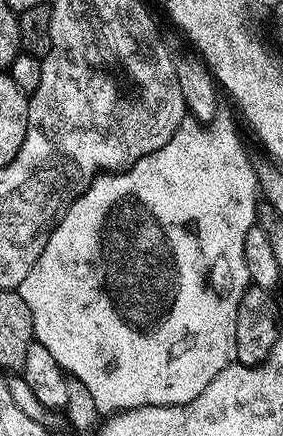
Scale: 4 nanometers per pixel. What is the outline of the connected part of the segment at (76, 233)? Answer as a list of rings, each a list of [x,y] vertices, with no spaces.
[[[186,117],[179,129],[175,129],[171,141],[163,145],[163,149],[147,153],[147,157],[116,173],[98,174],[57,222],[49,235],[47,245],[43,245],[43,253],[39,253],[39,261],[31,265],[31,273],[23,277],[16,289],[23,301],[27,301],[27,309],[31,309],[34,340],[41,343],[43,349],[51,352],[51,357],[55,357],[66,376],[82,382],[87,387],[101,413],[122,413],[136,407],[183,405],[199,397],[199,393],[203,393],[203,389],[207,389],[207,385],[215,381],[217,374],[227,369],[227,365],[237,358],[237,310],[239,301],[243,301],[245,290],[251,285],[244,246],[250,229],[258,222],[259,187],[257,191],[257,175],[253,172],[253,163],[249,160],[240,137],[229,127],[223,128],[221,135],[211,135],[207,131],[210,130],[204,129],[196,119]]]

